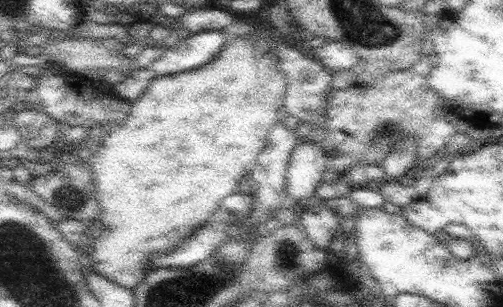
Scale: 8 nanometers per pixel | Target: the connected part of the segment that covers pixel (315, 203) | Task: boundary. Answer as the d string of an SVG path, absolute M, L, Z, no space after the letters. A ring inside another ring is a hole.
M317 196L309 198L306 202L307 208L302 214L301 224L305 226L305 232L315 242L315 246L327 251L333 236L341 231L340 224L343 219Z

